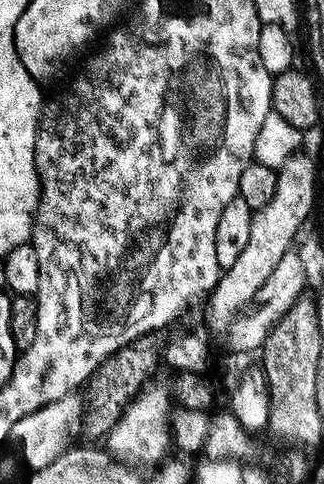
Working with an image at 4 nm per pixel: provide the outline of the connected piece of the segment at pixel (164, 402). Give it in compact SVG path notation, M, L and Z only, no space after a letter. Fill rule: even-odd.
M151 382L139 392L138 397L124 410L124 414L116 422L116 426L104 438L105 451L115 461L132 466L150 464L157 466L171 455L172 449L172 407L171 389L166 384ZM170 452L170 453L169 453Z

